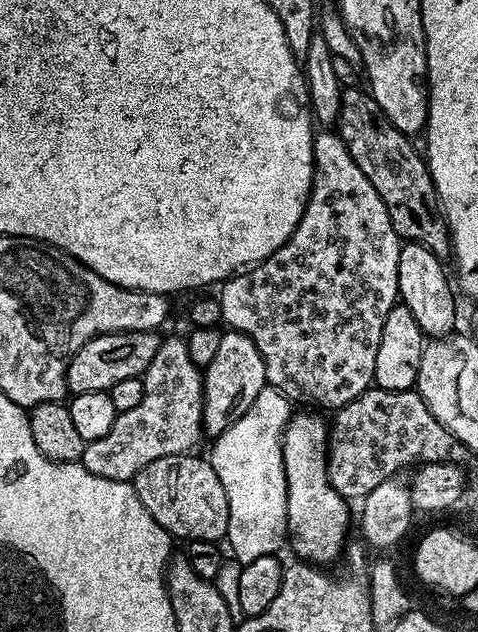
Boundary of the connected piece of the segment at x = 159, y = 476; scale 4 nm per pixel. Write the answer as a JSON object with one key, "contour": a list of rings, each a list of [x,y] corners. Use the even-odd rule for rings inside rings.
{"contour":[[[187,453],[185,455],[169,455],[160,457],[140,473],[133,477],[134,492],[136,497],[140,497],[140,505],[152,513],[152,517],[165,531],[175,540],[189,541],[212,541],[218,543],[225,540],[228,529],[228,493],[224,493],[224,485],[220,485],[220,477],[216,477],[216,469],[212,469],[209,458],[198,456],[198,453]]]}

